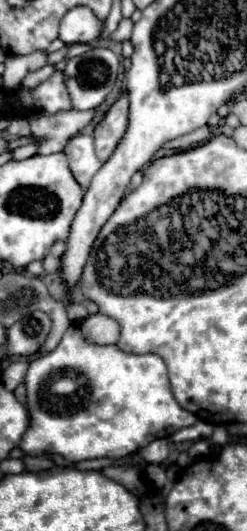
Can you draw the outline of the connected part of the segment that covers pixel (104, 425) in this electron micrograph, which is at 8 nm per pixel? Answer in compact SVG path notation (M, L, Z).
M72 324L56 350L30 362L24 378L28 430L20 440L24 456L60 454L68 462L82 462L94 458L122 458L148 446L156 438L168 438L180 428L192 426L196 416L184 410L172 396L166 364L156 354L126 354L118 346L92 344L84 338L80 326Z

